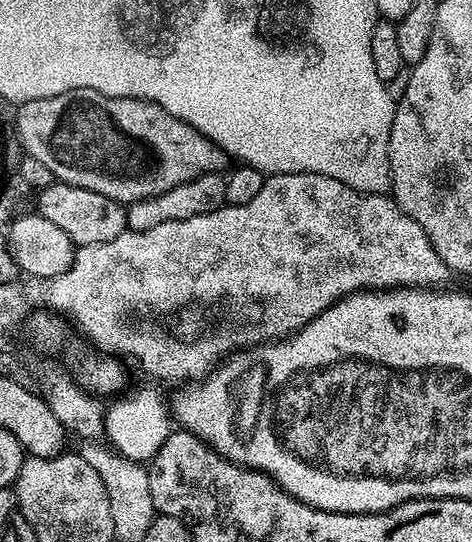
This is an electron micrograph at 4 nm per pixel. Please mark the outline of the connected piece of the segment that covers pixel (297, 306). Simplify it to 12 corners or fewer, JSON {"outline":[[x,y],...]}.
{"outline":[[266,175],[44,286],[180,385],[451,273],[392,195]]}

